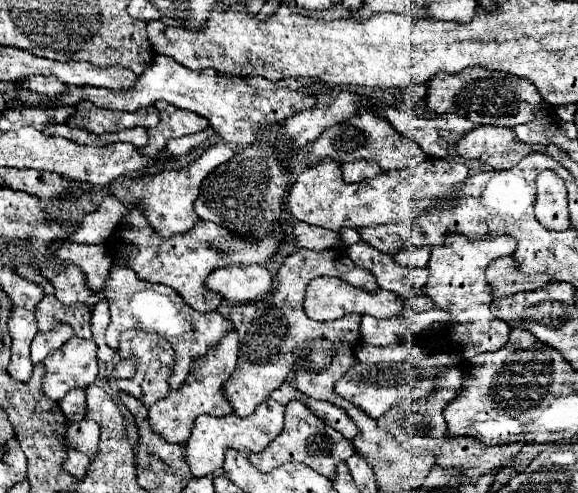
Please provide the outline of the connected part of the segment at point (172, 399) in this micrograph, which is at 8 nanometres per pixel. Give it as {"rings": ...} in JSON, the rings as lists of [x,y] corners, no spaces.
{"rings":[[[227,331],[227,335],[221,339],[221,343],[217,343],[217,347],[209,347],[207,355],[201,355],[201,359],[193,363],[193,369],[189,371],[185,383],[179,389],[169,391],[165,399],[149,407],[149,425],[153,427],[153,431],[157,431],[157,435],[163,435],[167,443],[187,443],[197,415],[207,413],[207,415],[223,417],[223,415],[233,413],[231,405],[221,395],[221,387],[229,379],[229,375],[233,375],[235,371],[237,351],[239,351],[237,331]]]}

